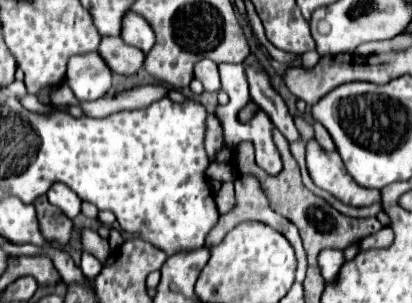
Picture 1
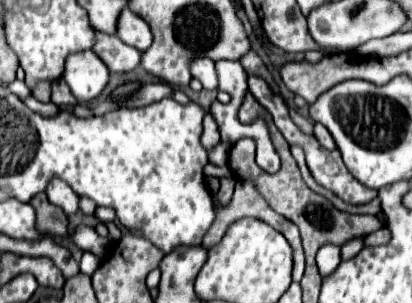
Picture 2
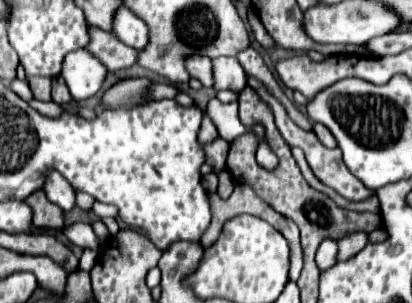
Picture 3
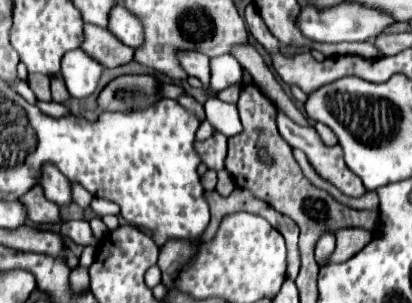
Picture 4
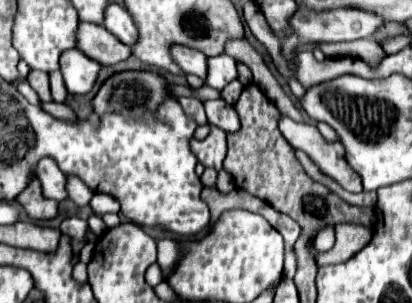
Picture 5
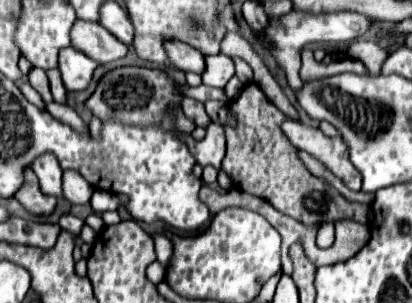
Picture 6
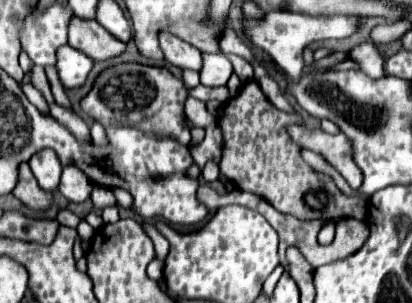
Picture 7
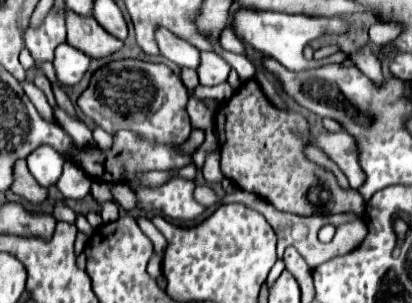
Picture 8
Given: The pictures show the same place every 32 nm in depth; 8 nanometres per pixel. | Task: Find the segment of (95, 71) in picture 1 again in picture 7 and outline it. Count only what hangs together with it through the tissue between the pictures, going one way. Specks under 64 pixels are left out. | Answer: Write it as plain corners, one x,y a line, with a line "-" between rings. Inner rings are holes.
60,46
56,52
56,70
64,88
82,86
94,60
72,46

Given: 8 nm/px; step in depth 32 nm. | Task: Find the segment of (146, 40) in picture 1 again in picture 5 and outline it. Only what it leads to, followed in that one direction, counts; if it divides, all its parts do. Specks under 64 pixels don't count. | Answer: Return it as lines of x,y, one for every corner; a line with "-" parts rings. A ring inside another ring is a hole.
108,4
104,10
104,28
110,30
120,42
134,46
136,42
136,24
132,20
132,16
128,14
126,8
122,8
120,4

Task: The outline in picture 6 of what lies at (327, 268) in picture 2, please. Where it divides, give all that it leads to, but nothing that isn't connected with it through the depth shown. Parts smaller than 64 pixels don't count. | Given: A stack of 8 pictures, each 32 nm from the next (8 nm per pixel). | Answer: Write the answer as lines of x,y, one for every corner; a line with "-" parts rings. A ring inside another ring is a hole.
322,224
318,230
318,238
316,238
320,248
328,248
334,244
334,224

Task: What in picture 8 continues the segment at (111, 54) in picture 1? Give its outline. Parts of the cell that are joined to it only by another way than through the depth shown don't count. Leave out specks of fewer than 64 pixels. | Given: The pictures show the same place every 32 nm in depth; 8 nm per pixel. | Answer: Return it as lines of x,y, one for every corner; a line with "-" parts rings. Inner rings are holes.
64,10
66,16
66,42
92,58
110,56
114,50
122,48
122,40
108,34
92,16
80,16
72,10

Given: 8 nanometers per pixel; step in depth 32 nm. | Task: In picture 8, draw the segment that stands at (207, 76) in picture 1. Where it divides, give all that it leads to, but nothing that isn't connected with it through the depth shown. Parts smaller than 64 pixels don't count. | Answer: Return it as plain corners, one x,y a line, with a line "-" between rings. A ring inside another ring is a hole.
160,26
156,28
156,44
160,54
178,66
196,68
196,64
200,62
200,52
196,52
192,44
188,44
186,40
180,40
176,34
168,32
166,28
160,28

